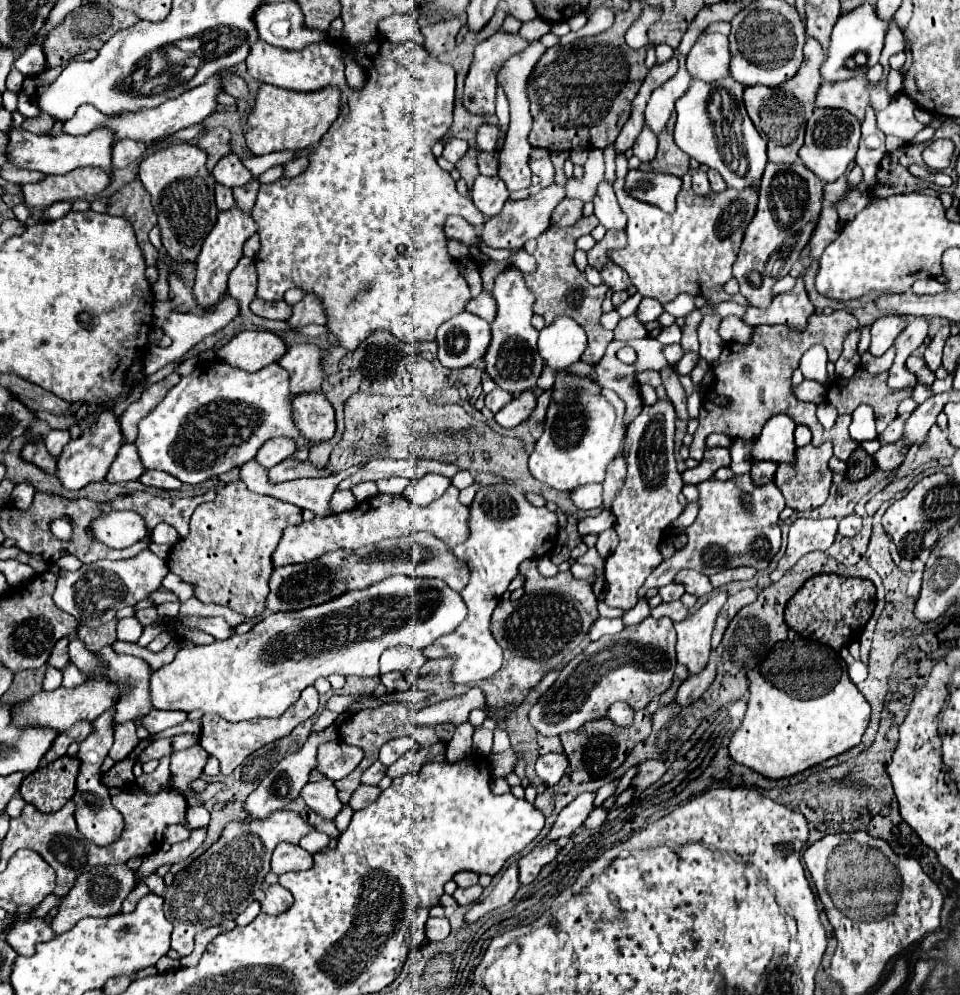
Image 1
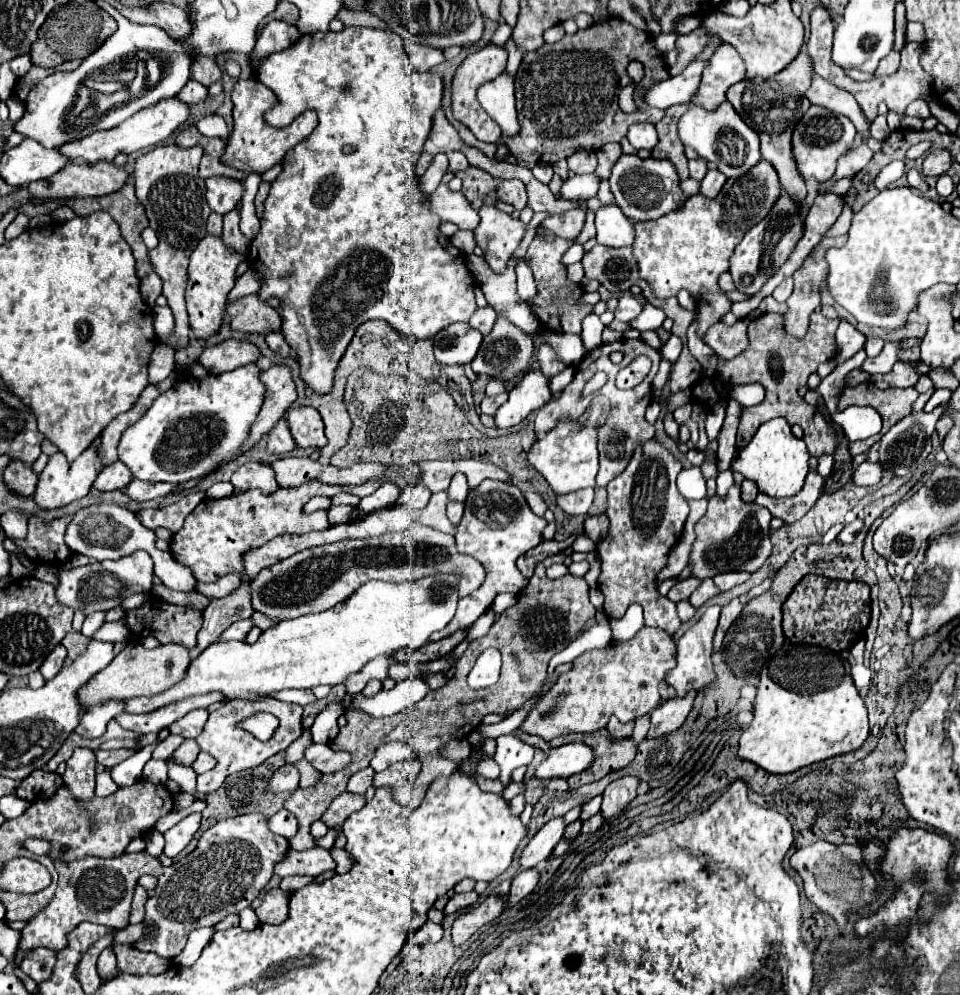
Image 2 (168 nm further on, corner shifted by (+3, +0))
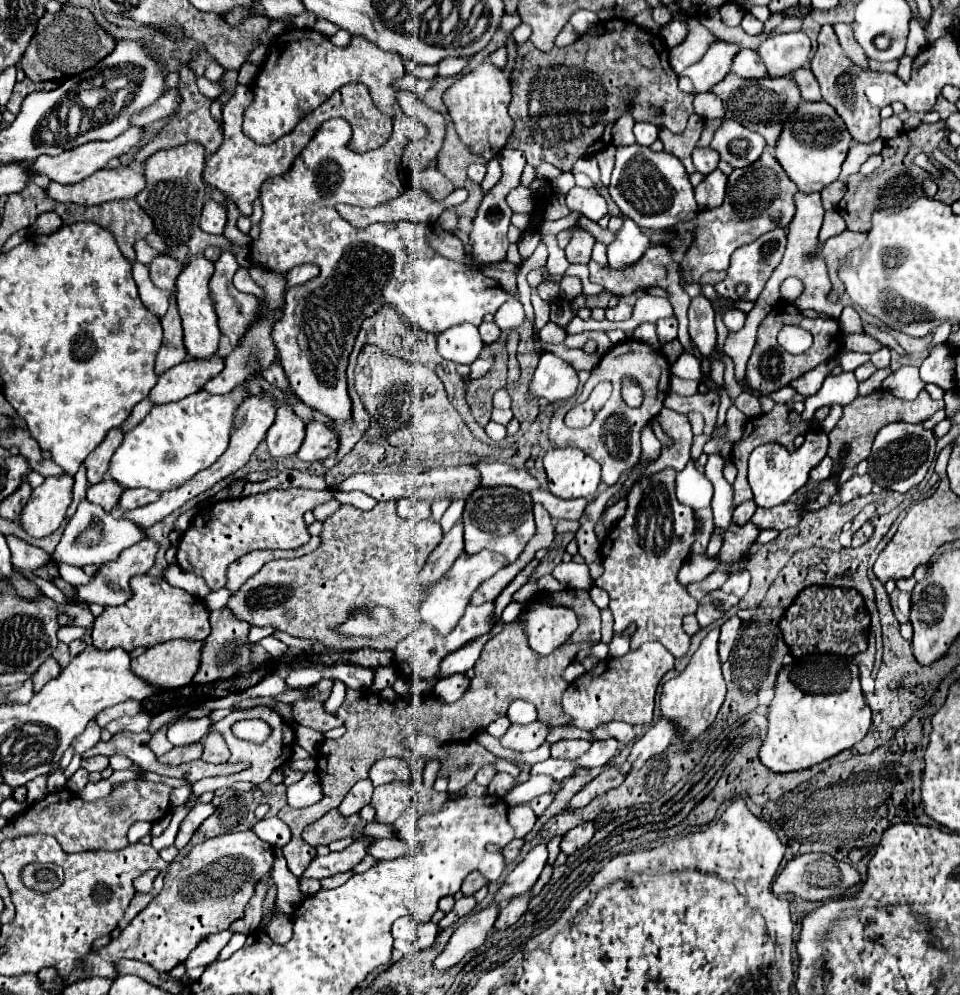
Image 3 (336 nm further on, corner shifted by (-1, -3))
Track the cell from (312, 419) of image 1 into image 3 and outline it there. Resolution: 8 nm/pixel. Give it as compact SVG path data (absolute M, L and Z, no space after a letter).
M312 421L306 427L306 439L300 447L300 451L296 453L296 457L300 461L324 461L326 457L334 455L338 449L338 435L334 431L330 431L324 423Z

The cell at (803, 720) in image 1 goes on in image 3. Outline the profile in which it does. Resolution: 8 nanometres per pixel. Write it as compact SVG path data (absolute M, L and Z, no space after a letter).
M788 665L780 671L776 695L768 709L768 737L760 747L760 761L768 769L788 773L812 767L864 739L872 725L870 707L864 703L858 667L848 665L848 673L852 673L852 681L848 681L848 689L840 689L840 693L804 693L804 689L796 689L796 685L788 681Z

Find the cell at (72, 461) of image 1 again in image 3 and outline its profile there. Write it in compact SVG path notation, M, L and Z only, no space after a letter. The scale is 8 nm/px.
M70 475L48 477L40 487L36 487L32 491L30 501L26 503L26 507L20 513L20 525L30 537L36 537L36 539L46 537L62 525L62 521L66 517L66 509L72 503L72 485L74 485L74 479Z

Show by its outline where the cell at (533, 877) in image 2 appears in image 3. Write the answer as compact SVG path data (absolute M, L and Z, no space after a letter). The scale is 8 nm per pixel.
M524 893L520 897L512 899L508 905L504 905L504 909L500 909L498 919L494 923L494 931L504 931L504 929L512 927L522 917L522 913L528 909L528 901L530 901L530 893Z

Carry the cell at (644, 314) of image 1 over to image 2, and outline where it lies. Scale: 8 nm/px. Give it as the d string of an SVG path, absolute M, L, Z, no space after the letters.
M626 292L626 294L620 296L620 302L618 302L618 308L614 310L614 316L616 316L616 320L630 322L630 320L634 320L640 312L642 312L642 302L636 300L632 294Z

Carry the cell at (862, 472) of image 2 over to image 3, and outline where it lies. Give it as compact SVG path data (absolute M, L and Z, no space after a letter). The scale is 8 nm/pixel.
M852 475L844 485L838 489L840 503L848 503L860 495L868 495L872 491L872 479L868 475Z

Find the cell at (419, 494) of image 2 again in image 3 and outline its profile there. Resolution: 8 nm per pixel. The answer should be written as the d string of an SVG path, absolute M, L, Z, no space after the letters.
M400 499L396 503L396 511L402 519L412 519L412 521L422 521L430 517L430 503L420 501L420 499Z

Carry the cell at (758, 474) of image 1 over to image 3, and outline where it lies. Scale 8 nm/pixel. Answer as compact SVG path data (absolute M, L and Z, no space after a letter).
M746 501L742 505L738 505L732 513L732 523L736 525L746 525L752 519L752 513L756 511L756 503L754 501Z

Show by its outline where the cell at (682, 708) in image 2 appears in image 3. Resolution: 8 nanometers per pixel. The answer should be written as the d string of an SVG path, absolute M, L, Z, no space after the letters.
M660 719L656 725L652 725L644 737L640 737L630 751L630 765L632 769L640 769L650 757L660 755L674 739L676 739L676 725L668 723L666 719Z

